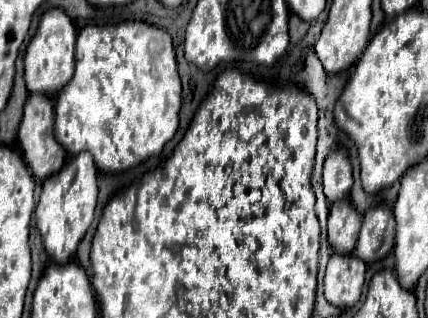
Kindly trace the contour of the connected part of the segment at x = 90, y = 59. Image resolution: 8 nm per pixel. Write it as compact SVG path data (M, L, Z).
M127 21L115 27L87 25L77 35L75 75L55 101L55 139L69 155L89 151L101 173L123 173L153 155L159 155L179 127L181 81L177 73L171 35L143 21Z

